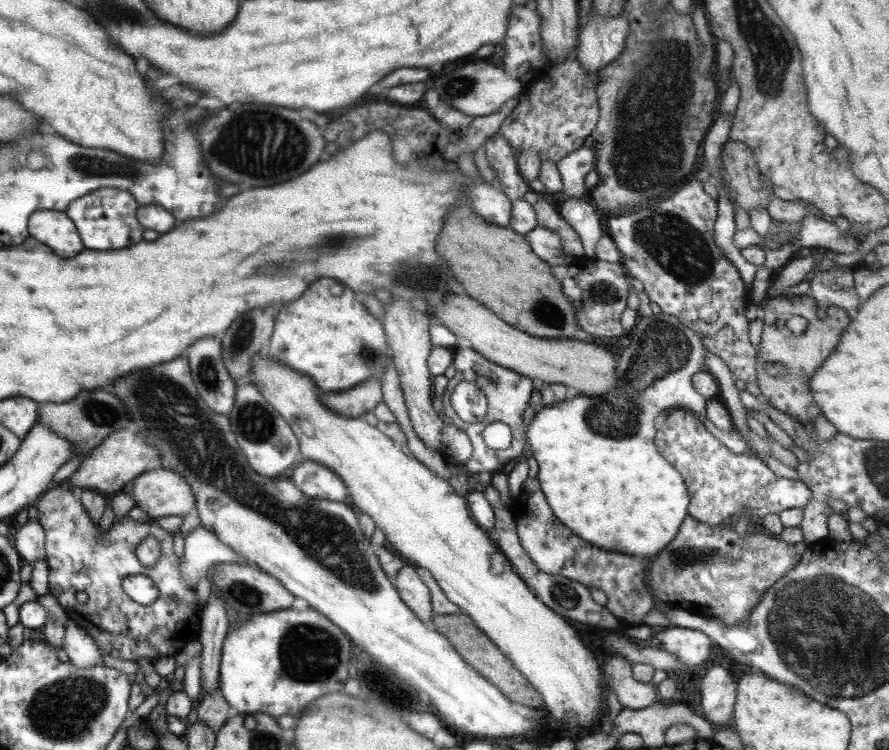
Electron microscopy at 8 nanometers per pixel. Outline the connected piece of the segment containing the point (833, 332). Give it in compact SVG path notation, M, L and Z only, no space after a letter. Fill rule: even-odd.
M808 294L791 297L783 296L783 300L779 300L779 306L785 308L785 313L778 315L775 322L763 322L763 334L760 335L756 358L756 383L763 400L779 412L789 414L791 418L803 424L806 420L812 420L822 414L811 396L809 390L810 378L815 374L818 366L825 362L825 358L829 358L829 354L833 354L833 350L839 342L841 330L845 330L845 326L851 320L849 320L847 311L833 305L825 308L827 318L821 320L816 315L817 304L815 299L808 296ZM791 316L801 316L801 318L807 320L805 330L797 336L793 335L789 329L787 330L787 327L785 328L785 320ZM766 362L783 364L787 374L779 378L769 376L764 371Z

